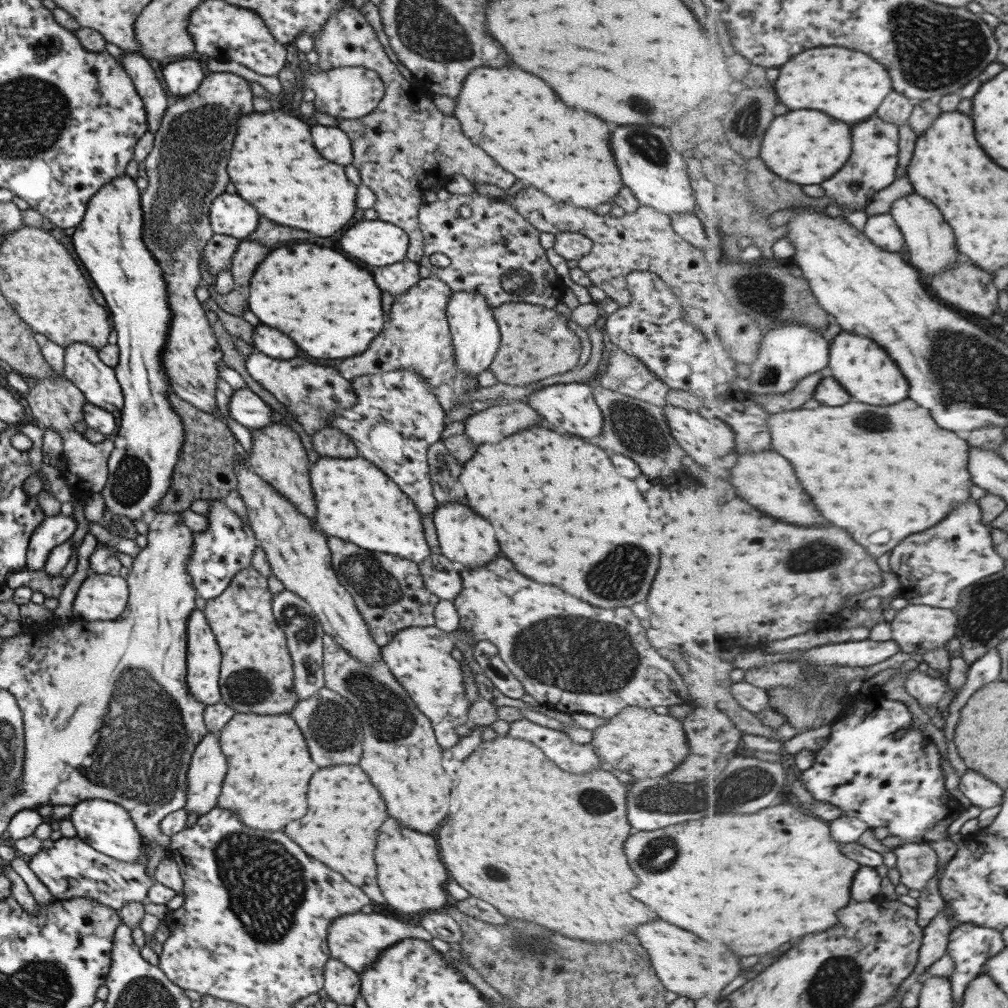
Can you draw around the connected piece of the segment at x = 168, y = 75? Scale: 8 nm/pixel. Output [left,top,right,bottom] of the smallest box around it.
[162,56,206,97]

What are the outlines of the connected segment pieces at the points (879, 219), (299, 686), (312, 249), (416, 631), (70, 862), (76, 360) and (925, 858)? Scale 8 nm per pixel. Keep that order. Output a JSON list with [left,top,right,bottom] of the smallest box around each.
[[864,213,907,252],[272,589,325,700],[247,244,384,359],[381,627,469,750],[28,835,156,911],[63,343,123,413],[894,843,939,892]]

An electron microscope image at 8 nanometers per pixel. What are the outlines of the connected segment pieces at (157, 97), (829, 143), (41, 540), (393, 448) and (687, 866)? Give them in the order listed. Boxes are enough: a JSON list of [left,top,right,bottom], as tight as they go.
[[120,51,168,134],[762,110,852,184],[25,512,78,571],[326,368,446,516],[624,803,863,956]]

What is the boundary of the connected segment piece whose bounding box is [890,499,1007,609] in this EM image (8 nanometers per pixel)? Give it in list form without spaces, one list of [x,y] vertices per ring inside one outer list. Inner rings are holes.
[[[972,499],[972,504],[964,504],[964,508],[956,508],[944,524],[938,524],[936,528],[924,530],[922,534],[912,536],[912,540],[906,540],[900,544],[890,559],[892,570],[901,580],[901,595],[910,601],[910,604],[925,604],[931,607],[956,609],[962,605],[961,596],[964,591],[977,584],[980,580],[988,579],[988,576],[1002,572],[1007,567],[1007,560],[996,551],[995,538],[992,537],[993,529],[984,524],[983,508],[978,500]]]

